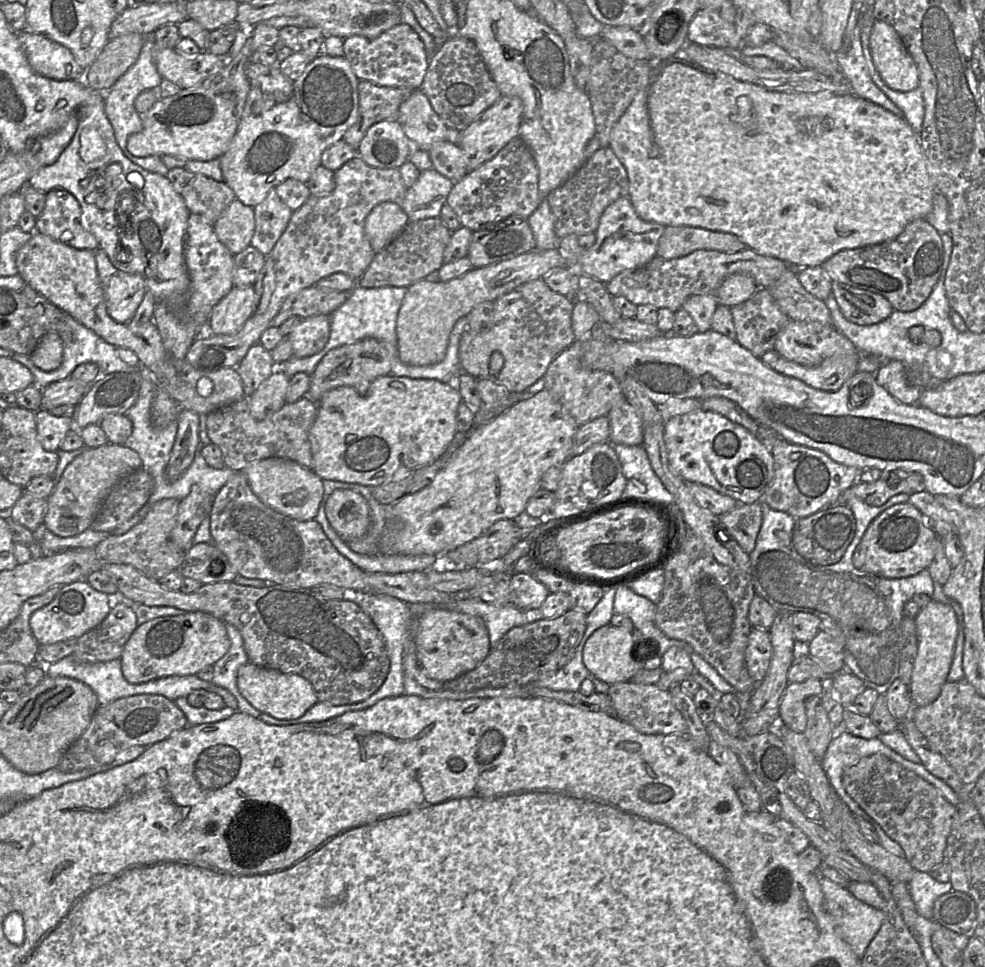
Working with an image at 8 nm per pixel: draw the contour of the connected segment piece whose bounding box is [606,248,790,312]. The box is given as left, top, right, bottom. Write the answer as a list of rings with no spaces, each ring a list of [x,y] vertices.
[[[750,248],[738,252],[696,250],[675,259],[655,257],[646,265],[620,272],[606,284],[613,296],[623,296],[636,306],[652,305],[657,309],[667,308],[672,312],[682,309],[684,302],[694,295],[715,295],[723,281],[736,273],[748,274],[759,288],[773,285],[790,266],[775,257],[764,256]]]

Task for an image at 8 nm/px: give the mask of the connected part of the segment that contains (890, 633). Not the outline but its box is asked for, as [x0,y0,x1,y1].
[749,494,933,694]

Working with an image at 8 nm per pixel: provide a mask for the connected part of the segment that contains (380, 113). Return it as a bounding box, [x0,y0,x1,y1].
[344,79,413,151]

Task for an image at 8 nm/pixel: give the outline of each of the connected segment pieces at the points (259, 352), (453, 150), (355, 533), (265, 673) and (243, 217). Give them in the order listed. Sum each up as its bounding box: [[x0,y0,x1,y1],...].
[[236,342,275,398],[426,142,469,182],[325,490,370,542],[237,662,318,720],[214,198,255,254]]

